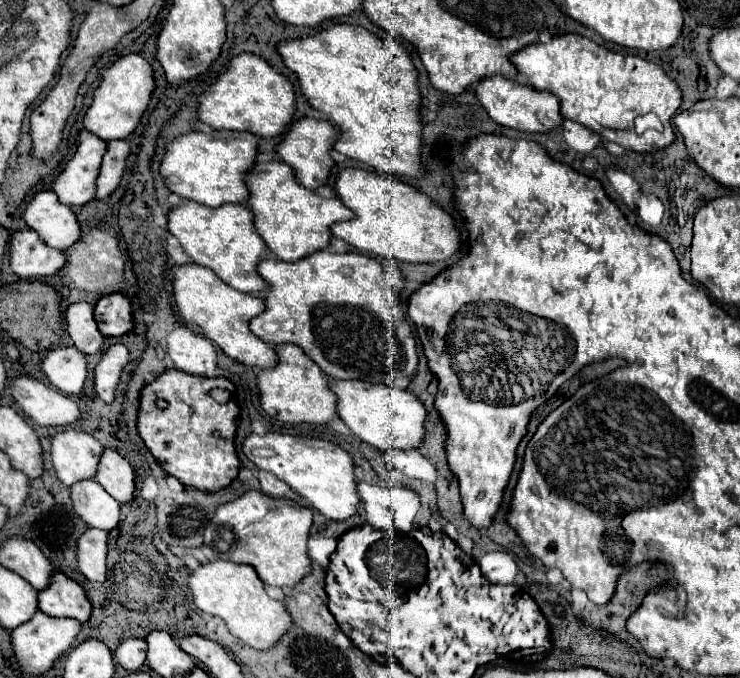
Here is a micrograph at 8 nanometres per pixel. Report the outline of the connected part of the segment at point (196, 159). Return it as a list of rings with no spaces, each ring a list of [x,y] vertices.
[[[192,131],[166,143],[160,175],[172,193],[200,205],[220,207],[224,203],[244,203],[248,197],[244,173],[254,165],[256,145],[256,135],[248,131]]]

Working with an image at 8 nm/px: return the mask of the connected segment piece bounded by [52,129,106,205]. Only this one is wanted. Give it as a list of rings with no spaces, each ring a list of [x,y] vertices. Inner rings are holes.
[[[82,129],[76,139],[76,153],[64,171],[54,179],[52,191],[64,205],[84,205],[94,197],[94,181],[100,169],[106,143]]]

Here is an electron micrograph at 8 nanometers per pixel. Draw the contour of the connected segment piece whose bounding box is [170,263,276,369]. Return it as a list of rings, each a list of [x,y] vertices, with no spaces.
[[[190,263],[174,265],[170,269],[170,275],[172,275],[172,291],[174,291],[178,315],[184,323],[194,323],[200,329],[204,329],[204,335],[210,341],[214,341],[228,357],[240,363],[254,365],[260,369],[276,365],[274,349],[248,329],[250,319],[264,309],[264,301],[260,297],[232,289],[210,269],[200,265],[190,265]]]

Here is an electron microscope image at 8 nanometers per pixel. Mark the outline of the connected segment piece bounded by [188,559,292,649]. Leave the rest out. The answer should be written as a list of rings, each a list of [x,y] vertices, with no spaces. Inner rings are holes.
[[[216,559],[190,571],[188,587],[194,597],[194,605],[208,613],[222,617],[230,633],[244,645],[254,649],[270,649],[290,627],[290,617],[282,601],[274,601],[266,595],[262,581],[250,565],[238,565],[224,559]]]

